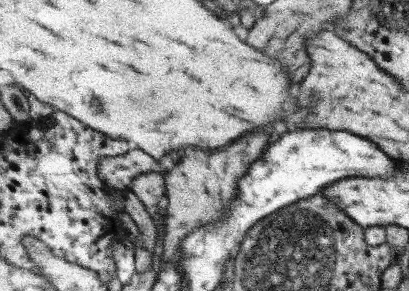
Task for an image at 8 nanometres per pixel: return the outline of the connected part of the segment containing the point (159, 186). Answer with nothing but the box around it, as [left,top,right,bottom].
[131,172,167,213]

